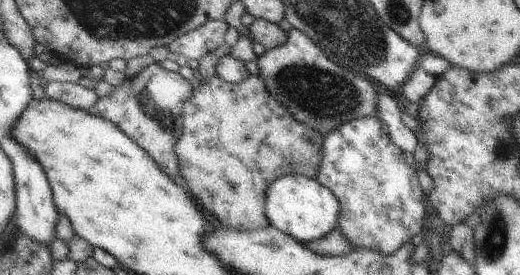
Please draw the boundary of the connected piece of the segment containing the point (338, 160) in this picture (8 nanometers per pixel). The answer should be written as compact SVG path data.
M375 115L351 120L329 132L322 147L322 158L316 180L328 187L340 203L340 216L336 227L357 248L379 250L385 255L394 254L401 245L409 242L421 231L425 208L428 206L426 194L418 180L418 173L403 158L402 149L381 127Z

